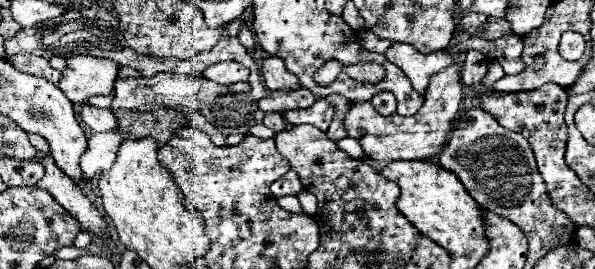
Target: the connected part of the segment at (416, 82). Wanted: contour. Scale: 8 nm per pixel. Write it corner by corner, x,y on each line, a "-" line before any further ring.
406,43
390,45
384,55
390,63
398,65
406,73
406,77
410,77
412,87
420,93
426,91
432,75
436,75
438,71
446,69
452,63
452,57
444,55
444,51
426,55
426,53
418,53
412,45

